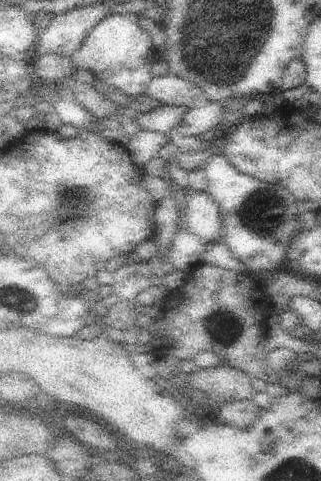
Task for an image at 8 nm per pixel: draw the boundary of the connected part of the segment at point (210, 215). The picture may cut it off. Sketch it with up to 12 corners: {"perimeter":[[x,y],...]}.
{"perimeter":[[206,192],[180,195],[190,233],[223,239],[223,219]]}

